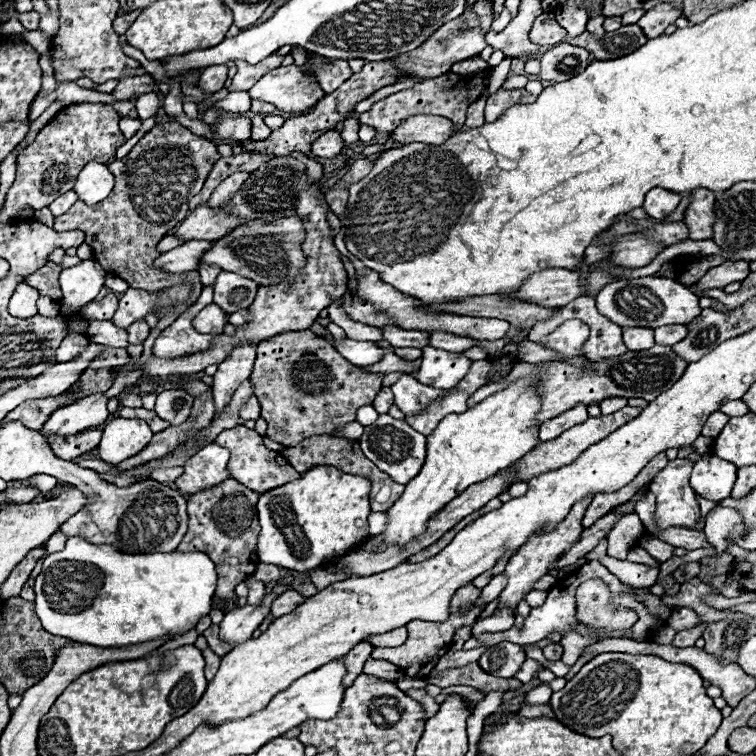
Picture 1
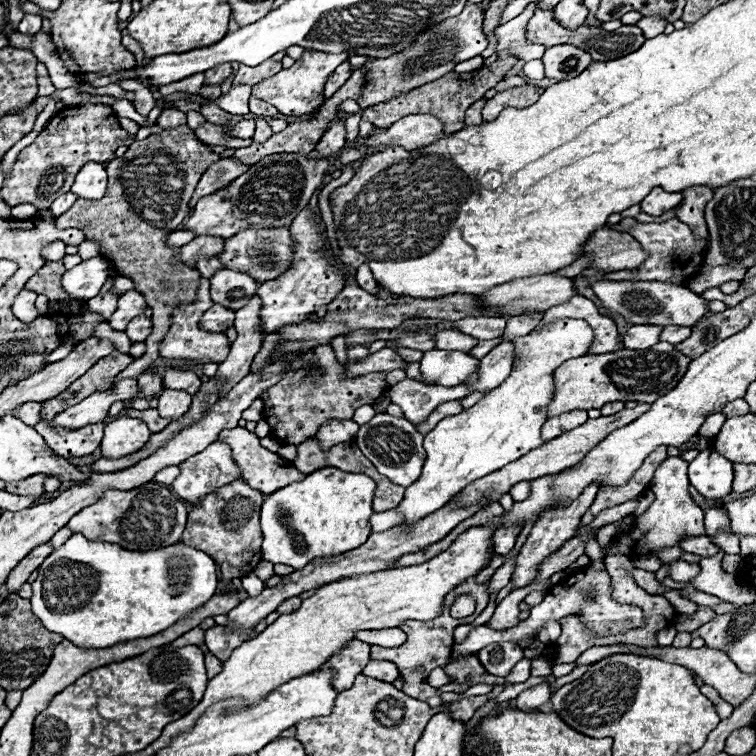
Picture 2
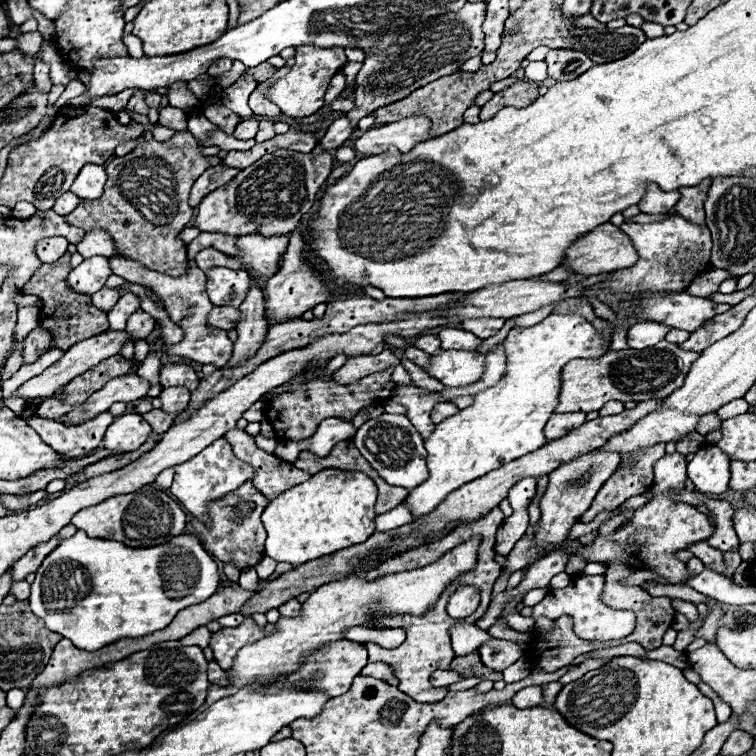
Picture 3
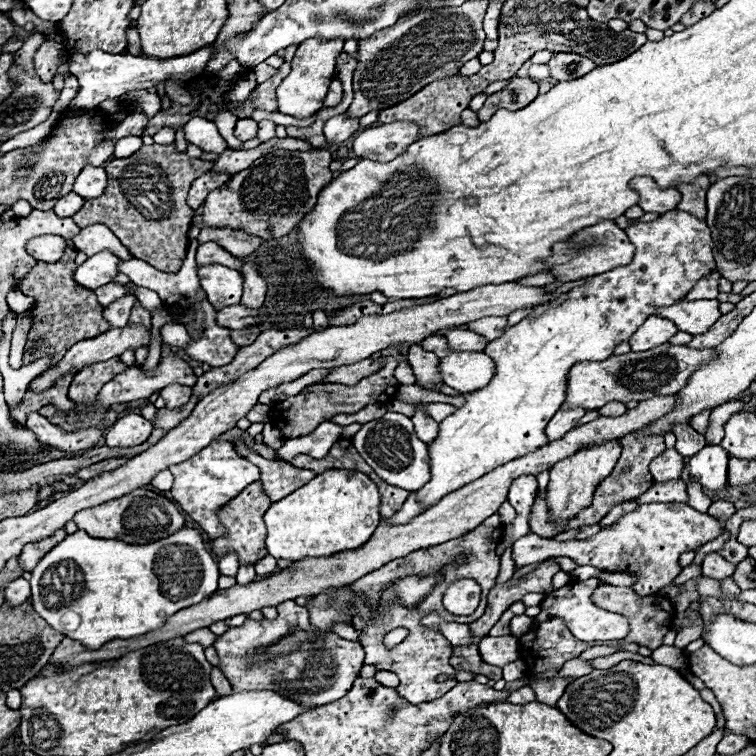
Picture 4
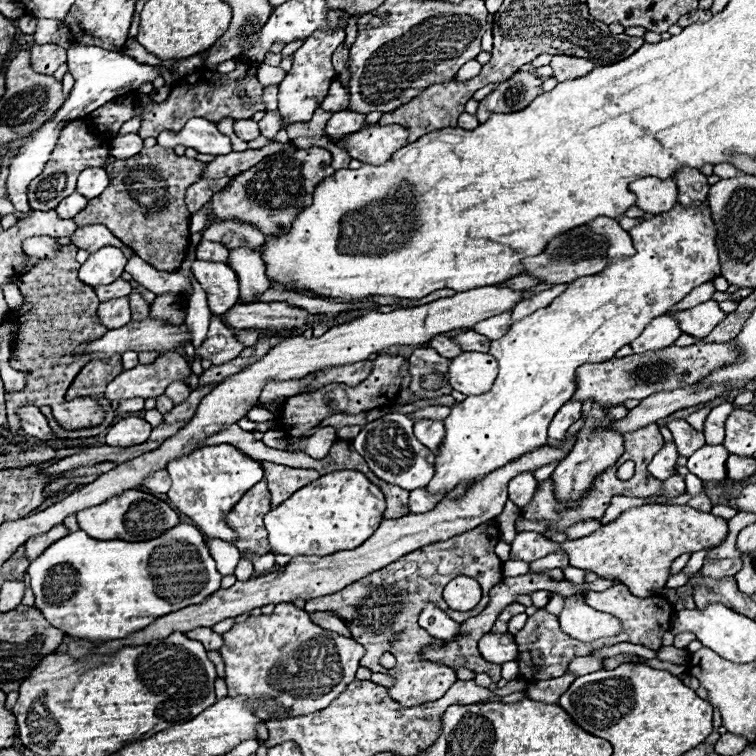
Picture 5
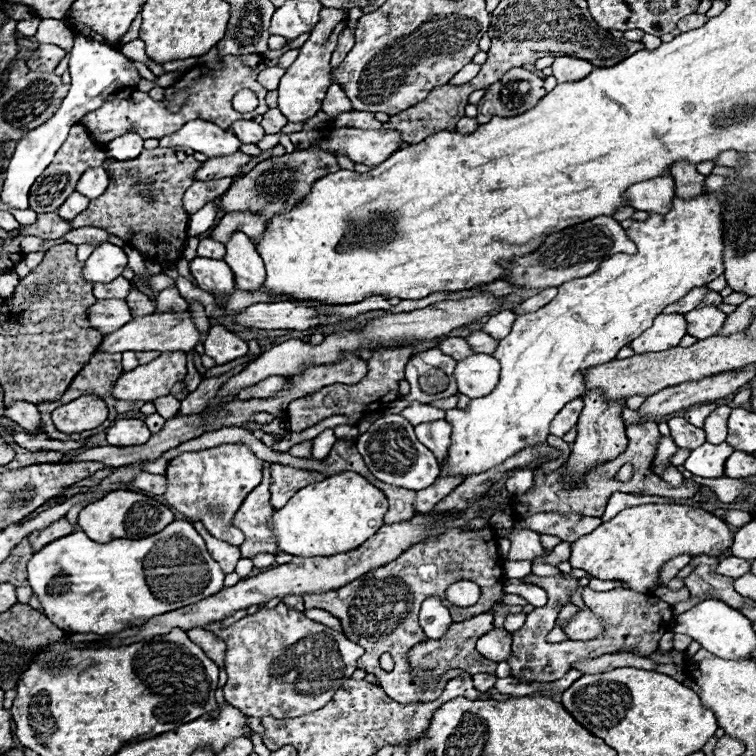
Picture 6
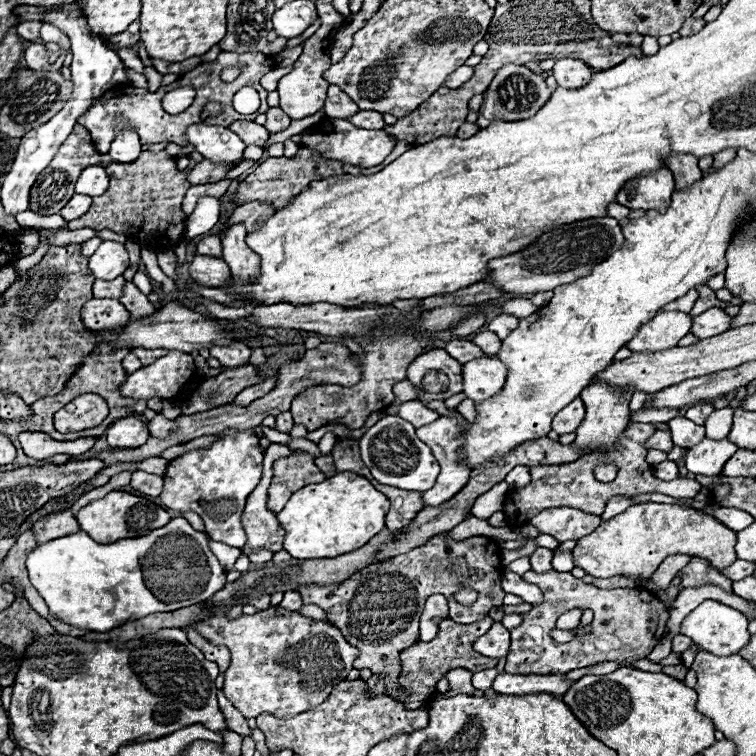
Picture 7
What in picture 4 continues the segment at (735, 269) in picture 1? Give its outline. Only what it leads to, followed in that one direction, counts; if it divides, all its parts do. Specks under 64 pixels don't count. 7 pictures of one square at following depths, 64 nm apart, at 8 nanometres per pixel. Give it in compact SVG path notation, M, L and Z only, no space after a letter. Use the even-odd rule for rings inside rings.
M718 272L706 276L684 296L684 300L712 300L712 298L716 298L718 296L718 280L720 280Z

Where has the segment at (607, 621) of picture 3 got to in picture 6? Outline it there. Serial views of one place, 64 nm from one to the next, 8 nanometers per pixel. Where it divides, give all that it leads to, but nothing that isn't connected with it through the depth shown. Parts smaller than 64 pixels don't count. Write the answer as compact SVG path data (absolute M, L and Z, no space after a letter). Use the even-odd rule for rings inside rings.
M580 610L574 620L564 628L572 640L592 640L602 632L602 622L590 610Z

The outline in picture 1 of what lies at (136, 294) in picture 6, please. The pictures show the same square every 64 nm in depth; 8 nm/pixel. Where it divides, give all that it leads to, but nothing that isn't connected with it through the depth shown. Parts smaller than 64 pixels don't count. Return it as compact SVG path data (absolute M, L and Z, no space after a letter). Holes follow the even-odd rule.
M136 320L136 324L130 324L126 328L128 332L128 342L130 344L142 344L150 332L150 326L146 324L146 320Z

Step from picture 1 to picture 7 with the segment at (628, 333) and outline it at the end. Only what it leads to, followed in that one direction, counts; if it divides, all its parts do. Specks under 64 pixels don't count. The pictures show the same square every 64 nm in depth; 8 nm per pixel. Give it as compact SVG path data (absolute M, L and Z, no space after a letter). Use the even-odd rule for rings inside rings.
M660 312L648 324L640 326L640 332L624 344L632 352L642 350L664 350L674 348L682 336L692 328L692 316L686 312Z

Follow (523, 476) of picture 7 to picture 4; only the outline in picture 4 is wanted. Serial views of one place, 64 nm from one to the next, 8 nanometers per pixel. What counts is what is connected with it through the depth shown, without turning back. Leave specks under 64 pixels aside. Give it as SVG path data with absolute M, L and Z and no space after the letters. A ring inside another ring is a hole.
M524 474L512 482L508 502L516 508L516 520L512 522L512 526L506 528L504 540L518 540L522 534L530 532L528 514L530 514L530 506L534 502L534 498L536 498L536 492L538 492L538 484L532 474Z

